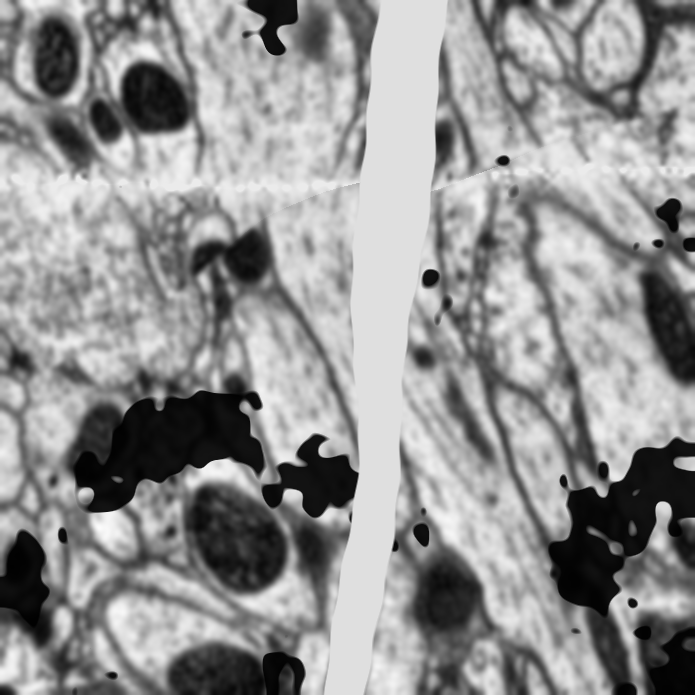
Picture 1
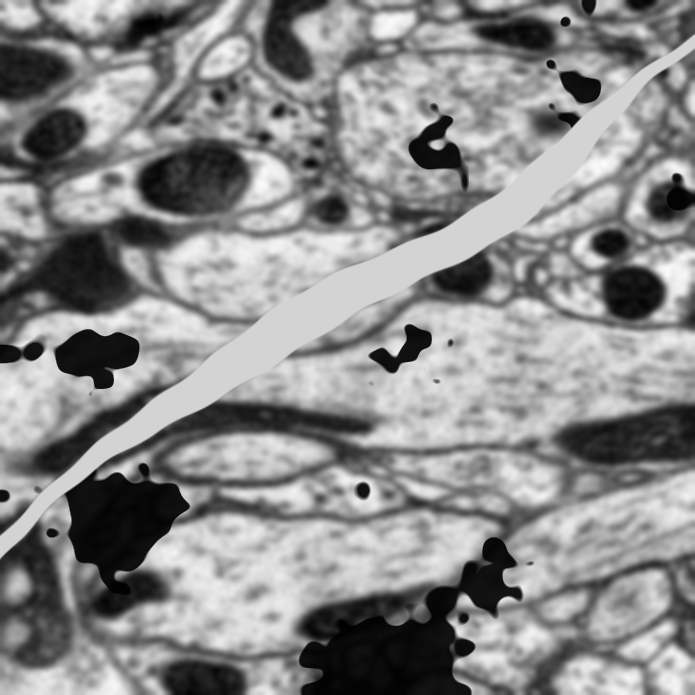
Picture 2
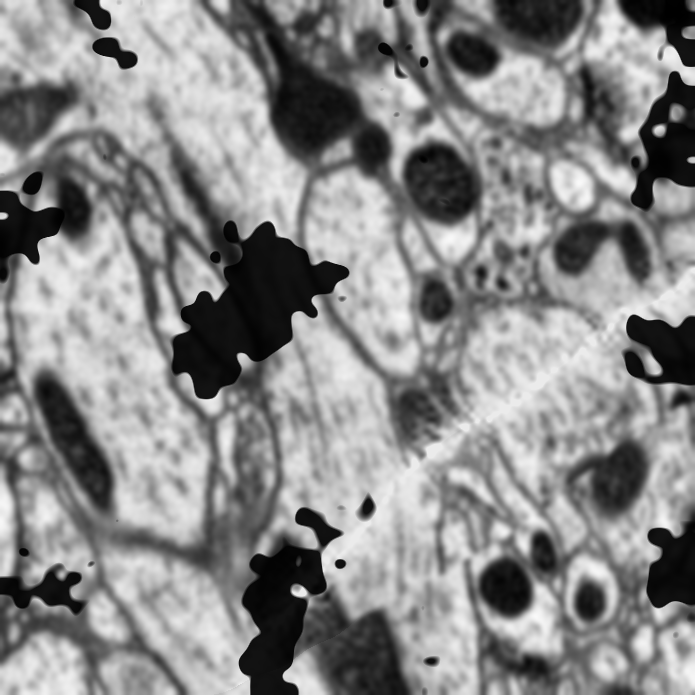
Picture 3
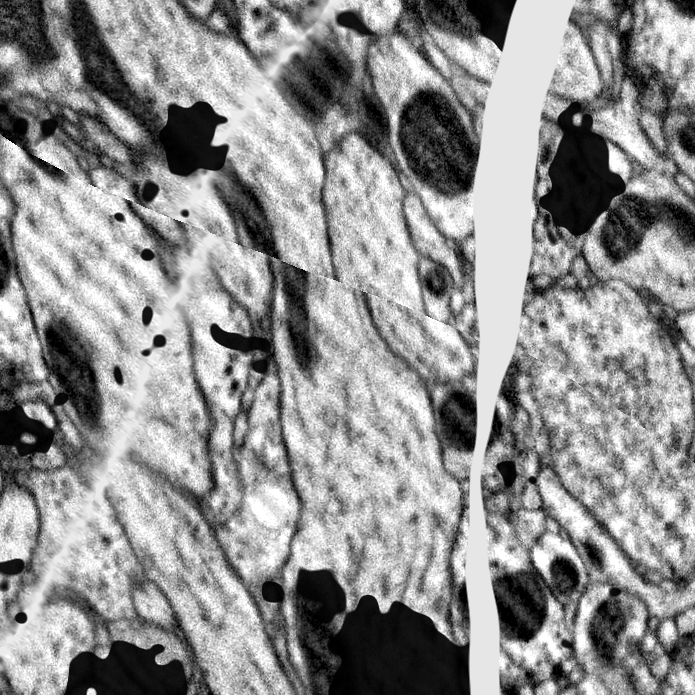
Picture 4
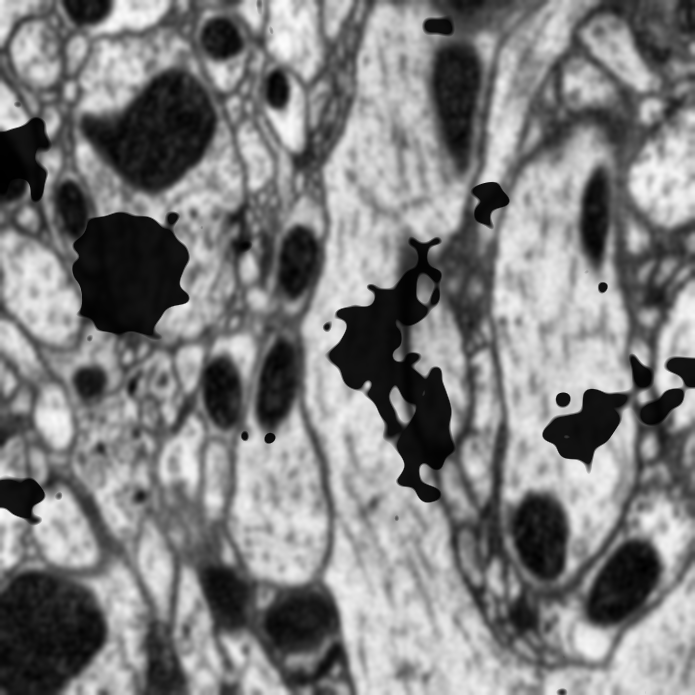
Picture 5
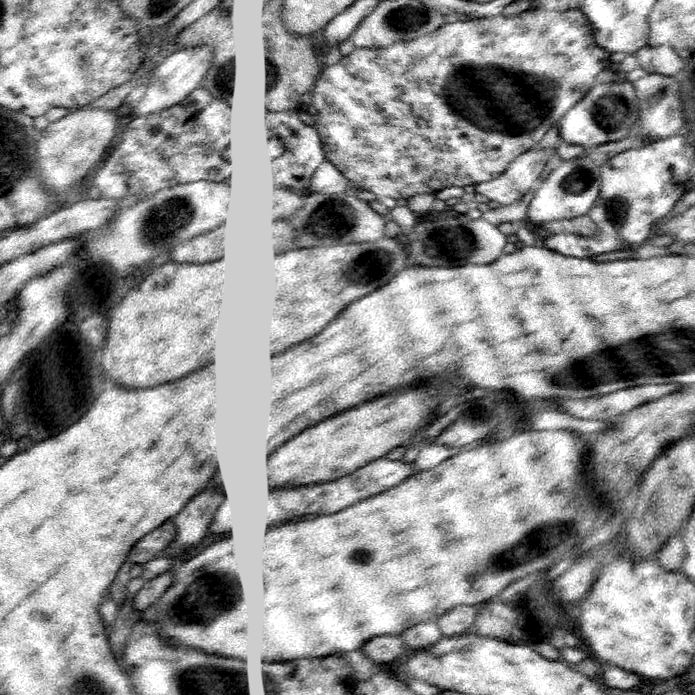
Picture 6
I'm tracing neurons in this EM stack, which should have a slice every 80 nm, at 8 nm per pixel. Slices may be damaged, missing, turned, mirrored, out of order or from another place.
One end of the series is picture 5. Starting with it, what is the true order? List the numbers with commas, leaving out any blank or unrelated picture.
5, 6, 3, 2, 4, 1

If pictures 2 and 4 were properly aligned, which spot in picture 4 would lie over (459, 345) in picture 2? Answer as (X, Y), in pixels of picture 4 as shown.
(397, 427)

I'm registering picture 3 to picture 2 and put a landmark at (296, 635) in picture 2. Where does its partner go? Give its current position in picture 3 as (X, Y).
(30, 349)

